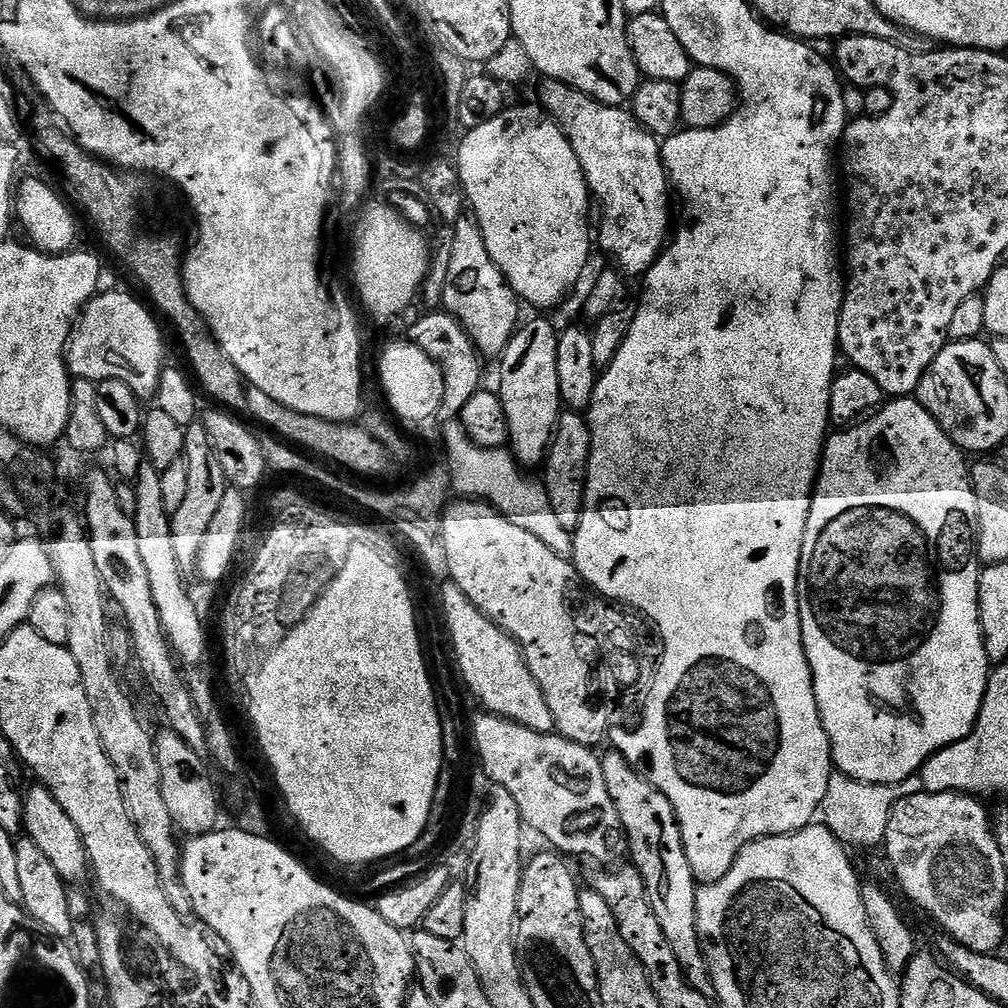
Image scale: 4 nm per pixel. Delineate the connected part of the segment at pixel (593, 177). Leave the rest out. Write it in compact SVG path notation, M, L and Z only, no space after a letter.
M545 79L543 83L540 88L539 107L555 120L559 128L564 129L564 136L570 146L574 146L574 154L578 154L578 162L584 171L589 193L594 197L595 203L596 200L600 203L599 251L601 248L608 256L616 255L617 262L621 264L619 267L629 277L643 277L664 251L674 224L672 204L668 201L670 181L668 171L664 168L661 141L650 135L627 107L598 102L593 96L571 88L566 82Z

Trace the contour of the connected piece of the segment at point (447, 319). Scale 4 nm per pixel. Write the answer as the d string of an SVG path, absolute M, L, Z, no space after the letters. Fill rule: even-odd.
M434 310L424 315L426 316L411 326L406 336L409 341L418 344L419 348L442 368L445 394L435 421L443 424L446 421L457 419L462 409L465 408L466 402L481 389L484 380L484 364L480 354L476 351L476 345L453 316L443 310ZM436 336L456 336L456 344L440 344L440 340L436 340ZM432 344L440 344L440 356L436 356L436 352L432 352ZM456 352L464 352L464 360L460 360L460 356L456 356ZM472 364L476 364L476 376L472 376ZM460 376L464 376L464 380L468 380L468 376L472 376L472 380L477 380L481 384L472 384L472 388L468 388L468 384L464 384L464 380L460 380Z

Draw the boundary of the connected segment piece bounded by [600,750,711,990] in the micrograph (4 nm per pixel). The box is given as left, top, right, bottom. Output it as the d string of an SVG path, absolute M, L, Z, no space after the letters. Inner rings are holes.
M611 750L603 753L600 765L602 778L606 778L606 790L614 798L618 818L628 837L628 850L631 863L639 870L644 879L650 910L670 942L670 950L676 955L676 961L688 977L693 988L706 990L711 987L708 977L708 965L700 949L700 939L696 930L696 889L698 881L690 870L686 850L680 833L680 823L676 821L674 810L651 779L643 780L632 769L633 761L623 751Z

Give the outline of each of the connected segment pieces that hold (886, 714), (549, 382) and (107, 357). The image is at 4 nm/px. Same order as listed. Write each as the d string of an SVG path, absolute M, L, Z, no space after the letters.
M915 398L889 399L883 407L873 411L867 418L861 419L843 430L833 431L825 443L824 455L820 462L820 474L816 477L816 491L810 506L810 518L806 522L806 538L802 538L802 562L798 570L798 610L802 622L802 646L806 650L806 658L812 671L814 698L818 702L818 714L822 718L822 726L830 738L832 762L835 771L842 775L848 775L852 780L868 784L892 784L915 776L919 773L921 766L938 750L942 750L946 746L950 746L970 735L972 727L976 725L976 720L980 717L982 702L988 689L990 661L984 649L984 635L980 629L980 611L978 610L978 578L982 565L976 555L976 490L972 487L969 461L964 460L967 460L965 453L957 448L951 436L948 436L942 430L942 426L938 426L934 417Z
M532 320L521 323L504 355L499 357L500 388L498 395L506 410L508 444L516 461L525 469L543 465L548 447L552 445L552 433L560 419L562 405L558 390L558 328L548 320Z
M124 290L93 296L73 324L72 335L68 338L69 373L75 379L126 382L138 399L151 401L158 390L166 361L164 336L156 325L157 317L149 312Z

